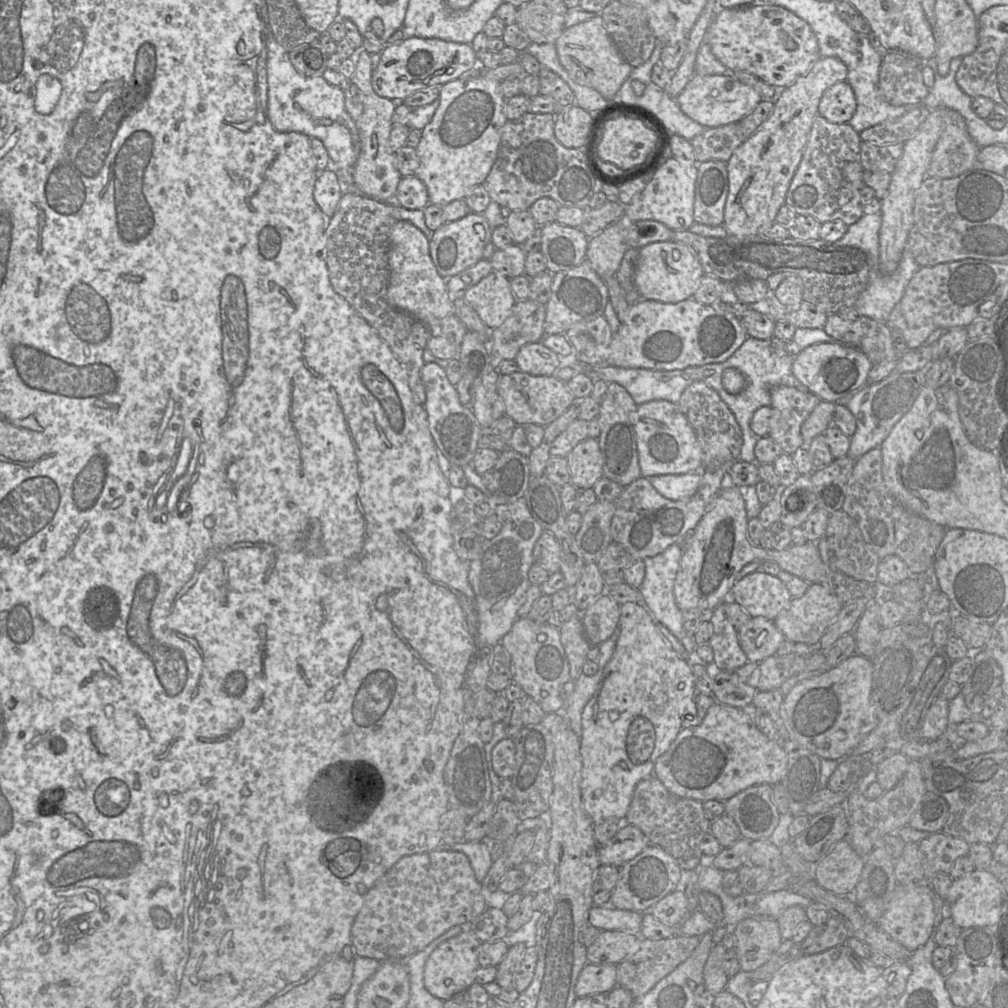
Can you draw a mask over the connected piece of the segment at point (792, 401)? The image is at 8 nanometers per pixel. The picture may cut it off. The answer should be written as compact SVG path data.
M784 385L772 386L769 392L773 416L768 437L780 446L783 453L792 455L805 446L801 426L821 399L807 390Z

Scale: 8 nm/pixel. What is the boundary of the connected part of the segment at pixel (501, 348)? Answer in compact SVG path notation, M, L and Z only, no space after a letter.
M530 298L517 301L510 315L497 328L490 331L489 347L491 365L493 369L499 368L505 360L515 360L522 346L541 341L545 336L544 321L546 317L546 305L535 302Z

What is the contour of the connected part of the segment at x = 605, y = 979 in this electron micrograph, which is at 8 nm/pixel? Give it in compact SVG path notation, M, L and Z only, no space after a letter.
M587 963L582 969L576 986L577 998L603 993L607 994L617 986L617 965Z

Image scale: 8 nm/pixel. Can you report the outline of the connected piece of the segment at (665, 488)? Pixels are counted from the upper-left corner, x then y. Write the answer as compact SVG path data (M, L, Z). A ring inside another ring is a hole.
M701 471L655 475L647 479L663 497L672 501L681 501L689 499L697 492Z

